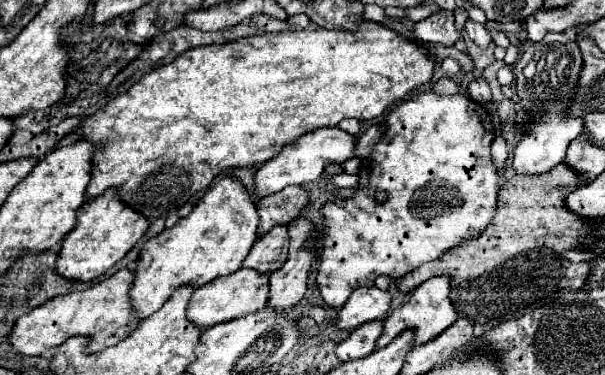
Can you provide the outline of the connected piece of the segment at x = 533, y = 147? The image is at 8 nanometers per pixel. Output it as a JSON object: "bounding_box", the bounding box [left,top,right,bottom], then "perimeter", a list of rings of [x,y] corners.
{"bounding_box":[512,29,584,177],"perimeter":[[[566,29],[562,33],[548,33],[538,43],[528,43],[522,57],[514,63],[518,105],[526,115],[526,123],[514,143],[512,169],[516,175],[534,177],[548,173],[552,167],[564,161],[570,141],[584,131],[584,119],[570,115],[570,107],[576,95],[580,69],[584,65],[582,53],[574,41],[576,31]]]}

